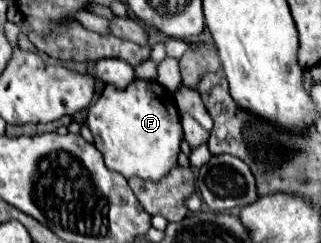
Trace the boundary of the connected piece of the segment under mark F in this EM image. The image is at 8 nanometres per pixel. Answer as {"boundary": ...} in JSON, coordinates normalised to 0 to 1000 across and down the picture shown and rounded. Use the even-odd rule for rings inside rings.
{"boundary":[[[417,325],[399,358],[361,366],[355,350],[330,350],[312,407],[274,449],[268,514],[280,523],[293,556],[293,597],[324,646],[324,671],[349,695],[386,720],[393,737],[405,728],[436,728],[455,745],[498,745],[511,720],[523,720],[548,679],[555,679],[555,630],[561,630],[561,588],[573,572],[567,514],[561,514],[561,465],[542,424],[536,383],[511,374],[498,342],[486,333],[442,333]]]}

